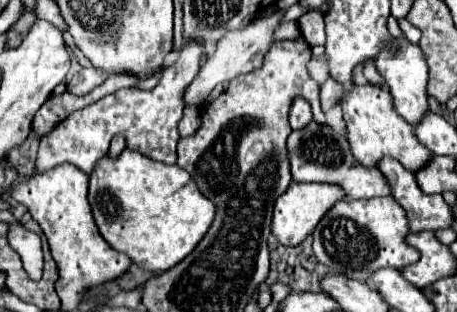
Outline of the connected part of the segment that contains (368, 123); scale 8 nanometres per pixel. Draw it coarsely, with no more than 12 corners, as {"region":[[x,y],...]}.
{"region":[[370,83],[342,95],[350,151],[362,165],[432,157]]}

